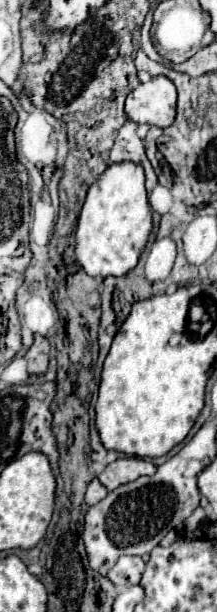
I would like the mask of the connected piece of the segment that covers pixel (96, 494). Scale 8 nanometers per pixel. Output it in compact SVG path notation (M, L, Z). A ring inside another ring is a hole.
M93 478L91 484L87 486L87 494L85 494L85 502L87 502L87 506L93 506L93 504L101 502L105 496L107 496L105 486L101 486L101 482L99 482L97 478Z

